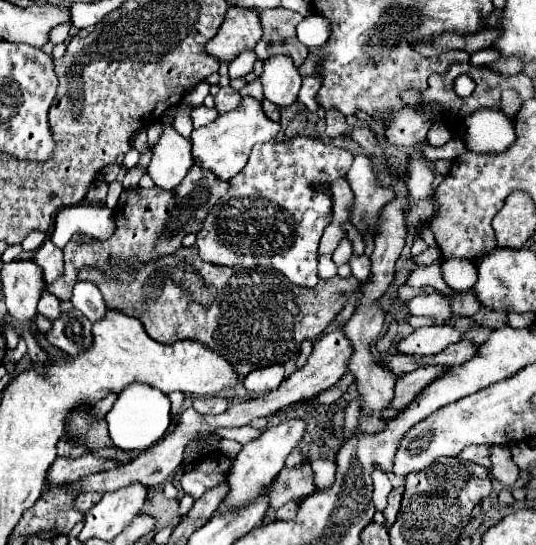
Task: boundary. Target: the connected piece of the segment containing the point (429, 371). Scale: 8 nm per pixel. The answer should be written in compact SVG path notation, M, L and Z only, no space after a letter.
M425 366L417 368L405 376L401 376L401 382L397 382L397 394L393 398L393 406L385 410L387 418L395 418L403 408L407 408L433 380L441 378L449 368L447 366Z

